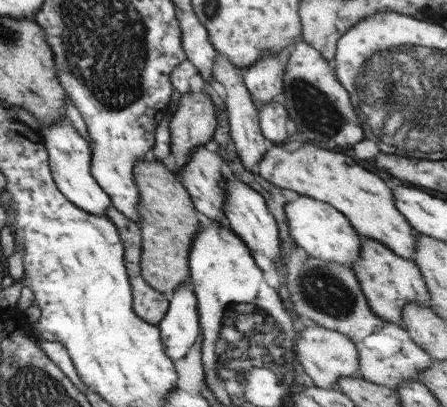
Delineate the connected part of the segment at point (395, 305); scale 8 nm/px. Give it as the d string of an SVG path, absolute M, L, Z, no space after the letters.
M360 236L360 240L360 254L354 263L353 272L359 280L369 308L373 310L375 316L383 318L383 321L395 323L404 328L403 320L401 320L403 307L407 307L411 303L421 305L421 307L431 305L431 293L427 290L420 267L413 260L397 255L380 241L362 236Z

